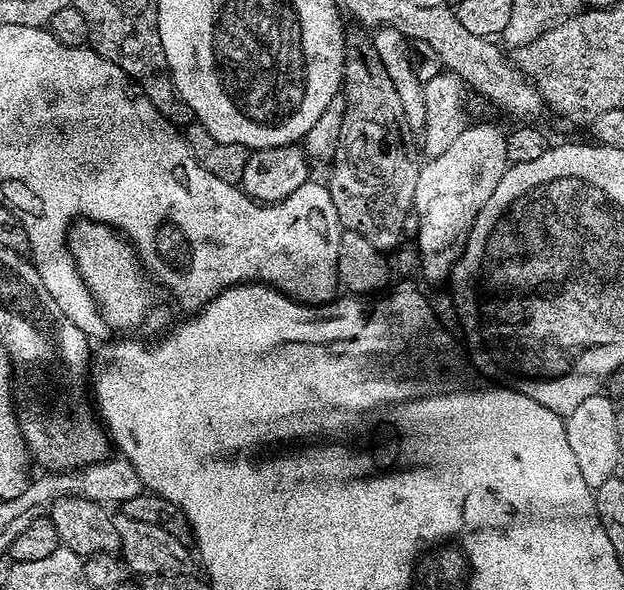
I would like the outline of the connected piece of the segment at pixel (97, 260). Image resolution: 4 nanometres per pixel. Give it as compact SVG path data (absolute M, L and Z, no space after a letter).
M78 218L69 226L67 243L77 270L97 301L106 326L112 330L129 329L143 322L153 307L157 289L128 238L107 224Z

